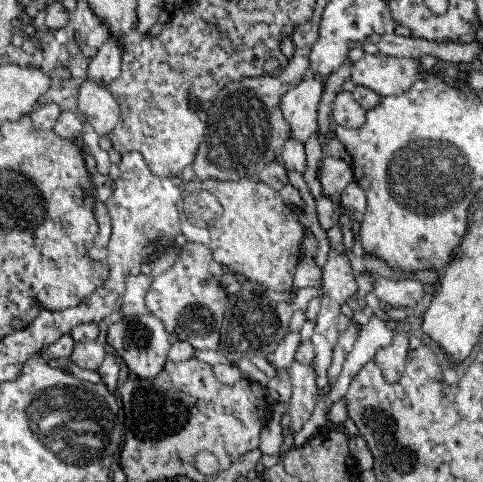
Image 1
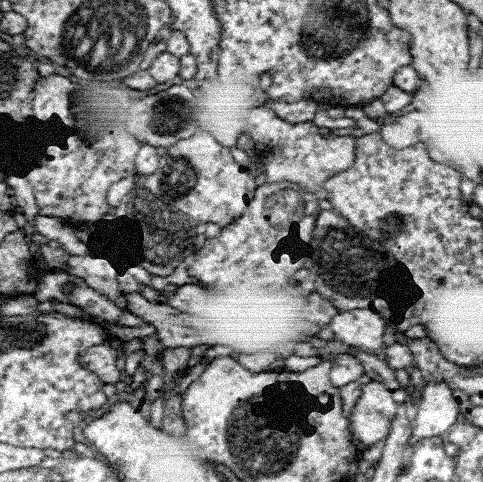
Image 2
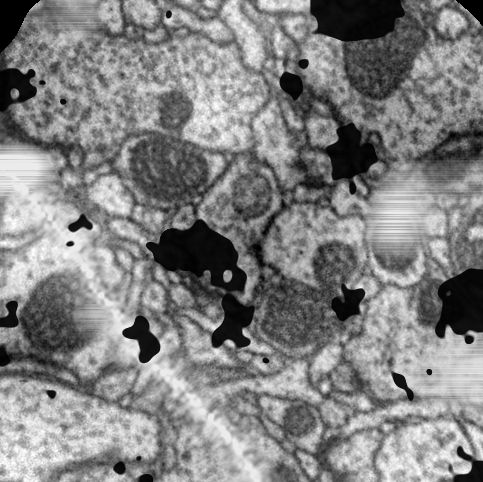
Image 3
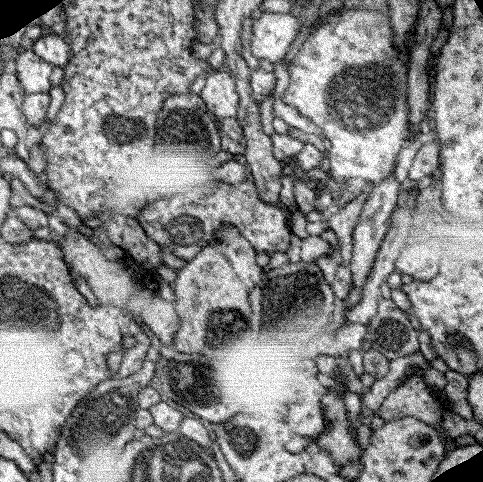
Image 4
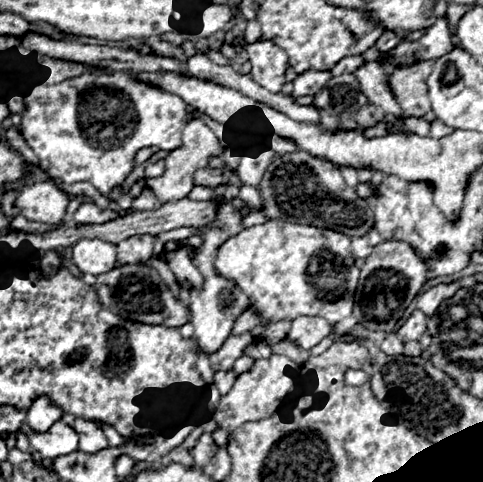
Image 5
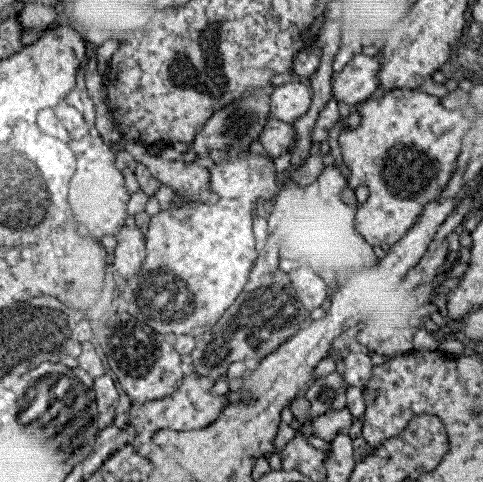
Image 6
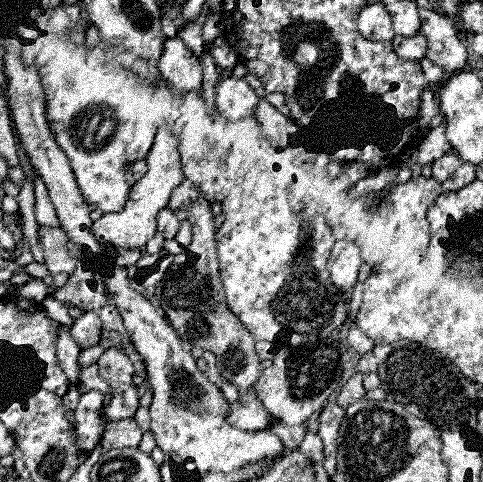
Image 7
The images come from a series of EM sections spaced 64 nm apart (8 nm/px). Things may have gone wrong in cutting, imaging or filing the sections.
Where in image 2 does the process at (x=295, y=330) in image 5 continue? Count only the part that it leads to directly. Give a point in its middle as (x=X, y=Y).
(x=225, y=131)

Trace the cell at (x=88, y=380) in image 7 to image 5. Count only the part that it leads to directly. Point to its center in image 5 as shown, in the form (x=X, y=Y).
(x=377, y=88)

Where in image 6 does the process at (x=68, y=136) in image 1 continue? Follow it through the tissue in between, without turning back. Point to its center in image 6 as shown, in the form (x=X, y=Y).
(x=70, y=118)

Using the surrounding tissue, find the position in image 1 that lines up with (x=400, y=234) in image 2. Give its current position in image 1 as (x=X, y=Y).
(x=199, y=88)

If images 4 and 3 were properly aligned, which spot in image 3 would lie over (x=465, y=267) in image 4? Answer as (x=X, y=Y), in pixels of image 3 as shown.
(x=201, y=454)

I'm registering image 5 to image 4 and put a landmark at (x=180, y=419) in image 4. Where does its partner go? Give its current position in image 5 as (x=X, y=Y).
(x=415, y=313)

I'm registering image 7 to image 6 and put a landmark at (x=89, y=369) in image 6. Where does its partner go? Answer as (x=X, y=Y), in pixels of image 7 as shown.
(x=351, y=398)

